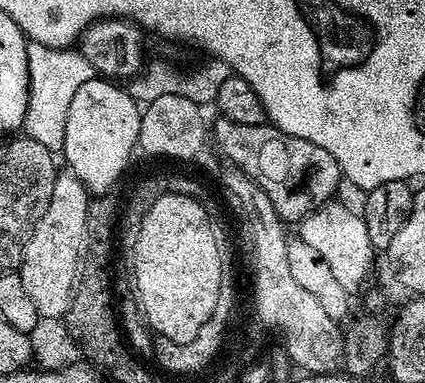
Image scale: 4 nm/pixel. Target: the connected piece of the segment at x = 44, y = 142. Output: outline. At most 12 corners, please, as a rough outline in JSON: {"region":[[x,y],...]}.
{"region":[[29,44],[23,132],[54,154],[91,62],[76,47]]}

